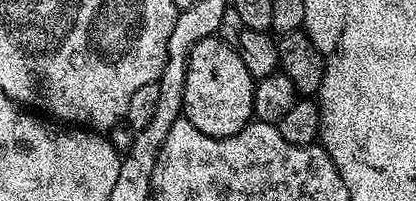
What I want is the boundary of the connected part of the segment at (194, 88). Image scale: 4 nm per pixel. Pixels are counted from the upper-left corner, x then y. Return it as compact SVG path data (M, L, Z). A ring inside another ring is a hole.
M221 36L200 39L188 55L188 69L184 79L184 103L182 111L185 120L209 137L227 137L236 135L244 126L250 124L254 117L252 95L254 78L244 67L244 62Z

